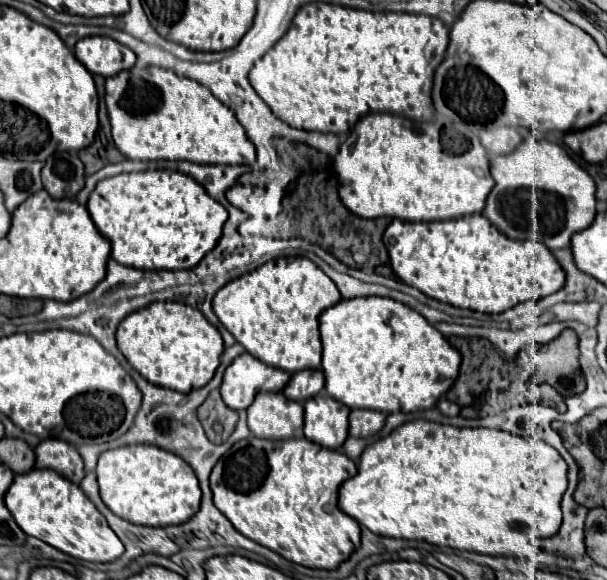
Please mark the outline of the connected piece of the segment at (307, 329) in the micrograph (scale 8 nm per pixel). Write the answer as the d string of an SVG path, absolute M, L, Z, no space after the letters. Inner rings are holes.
M281 257L229 281L217 291L213 309L247 353L269 367L297 373L297 369L321 367L319 315L339 301L337 285L313 261L307 257Z

